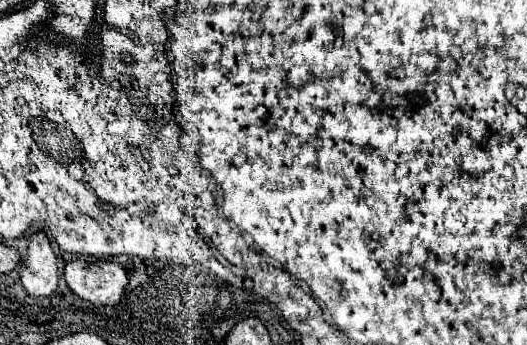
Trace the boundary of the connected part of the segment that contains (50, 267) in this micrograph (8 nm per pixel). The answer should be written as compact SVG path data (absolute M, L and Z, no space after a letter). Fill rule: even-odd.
M34 232L28 240L26 258L20 268L20 282L26 292L35 297L48 297L57 288L57 257L44 232Z

